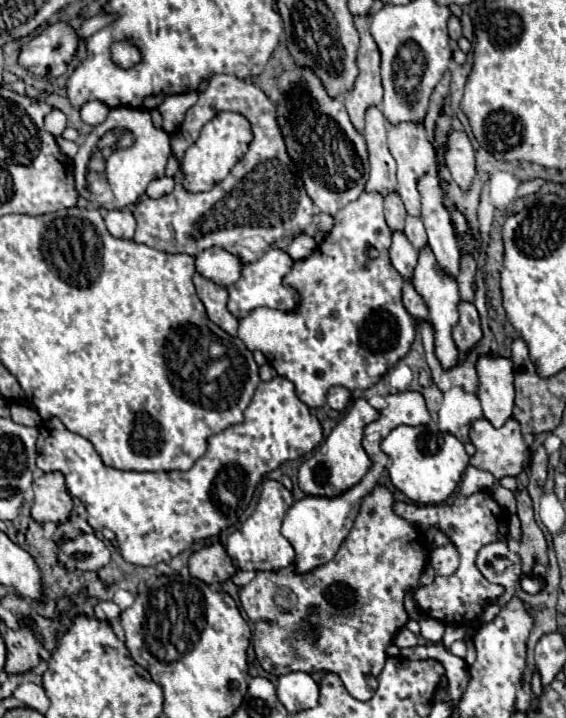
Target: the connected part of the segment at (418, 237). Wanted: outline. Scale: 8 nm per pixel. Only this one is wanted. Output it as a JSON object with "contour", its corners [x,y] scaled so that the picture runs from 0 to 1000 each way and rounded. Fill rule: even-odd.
{"contour":[[[723,302],[716,305],[716,327],[719,333],[730,338],[730,344],[737,344],[737,350],[744,350],[747,344],[754,344],[754,333],[751,333],[751,316],[747,316],[747,308],[737,305],[737,302]]]}

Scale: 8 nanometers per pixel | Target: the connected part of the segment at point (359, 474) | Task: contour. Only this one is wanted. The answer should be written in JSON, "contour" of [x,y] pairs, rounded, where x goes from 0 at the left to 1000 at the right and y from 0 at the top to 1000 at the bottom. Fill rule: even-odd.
{"contour":[[[627,556],[620,567],[613,570],[610,581],[588,595],[585,606],[567,617],[564,625],[553,628],[546,639],[539,639],[528,650],[528,678],[539,689],[560,689],[560,692],[595,692],[602,684],[613,684],[617,678],[627,678],[638,673],[638,667],[648,662],[655,650],[655,639],[645,631],[638,611],[641,600],[659,584],[666,584],[670,572],[663,572],[645,556]]]}

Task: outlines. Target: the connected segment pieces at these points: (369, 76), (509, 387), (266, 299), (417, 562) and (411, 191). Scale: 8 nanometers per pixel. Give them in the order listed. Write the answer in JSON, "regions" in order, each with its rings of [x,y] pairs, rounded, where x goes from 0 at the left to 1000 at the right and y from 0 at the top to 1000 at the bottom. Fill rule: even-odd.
{"regions":[[[[627,24],[627,38],[638,49],[638,65],[631,74],[634,107],[627,121],[610,132],[610,152],[624,177],[634,185],[645,180],[645,155],[652,149],[670,149],[677,141],[677,121],[670,107],[670,71],[652,46],[652,29],[645,24]]],[[[850,497],[843,503],[846,545],[857,584],[871,595],[889,595],[906,581],[910,542],[906,542],[906,508],[889,497]]],[[[475,347],[458,364],[433,369],[426,377],[426,389],[401,400],[401,408],[405,408],[401,430],[408,433],[408,439],[426,447],[426,444],[433,444],[433,439],[440,439],[454,428],[521,433],[525,422],[528,422],[528,411],[525,411],[525,405],[518,405],[518,400],[504,400],[504,394],[500,394],[500,386],[514,377],[514,372],[518,372],[518,361],[496,347]]],[[[659,678],[659,684],[641,695],[610,756],[581,784],[542,801],[518,798],[518,787],[493,792],[493,798],[458,795],[440,815],[426,818],[426,843],[449,870],[445,898],[461,929],[472,937],[546,937],[539,926],[535,932],[525,926],[532,915],[557,923],[553,935],[595,937],[627,974],[652,976],[659,971],[666,943],[684,921],[680,904],[694,896],[701,879],[723,865],[712,840],[716,820],[740,809],[758,779],[751,745],[737,731],[708,723],[694,712],[694,701],[698,692],[684,678]],[[549,854],[574,862],[574,868],[560,868],[567,879],[553,884],[553,890],[560,890],[560,907],[521,909],[518,884],[539,865],[539,857]],[[680,868],[687,868],[687,873],[680,873]]],[[[733,171],[687,174],[684,191],[687,191],[687,210],[701,227],[701,252],[705,252],[701,269],[708,272],[719,297],[744,302],[744,269],[737,266],[737,249],[744,249],[744,244],[754,244],[769,233],[765,202],[751,191],[747,174],[733,174]]]]}

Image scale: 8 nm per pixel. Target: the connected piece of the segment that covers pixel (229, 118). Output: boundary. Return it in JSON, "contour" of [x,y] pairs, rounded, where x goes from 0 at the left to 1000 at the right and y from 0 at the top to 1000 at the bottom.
{"contour":[[[394,155],[394,157],[380,160],[380,166],[373,166],[359,177],[352,194],[327,213],[327,221],[323,221],[323,238],[327,238],[323,258],[327,258],[327,263],[341,266],[341,269],[369,266],[380,255],[398,249],[401,241],[408,238],[408,233],[433,216],[443,194],[447,194],[443,174],[436,171],[436,166],[429,160],[419,160],[408,155]]]}

